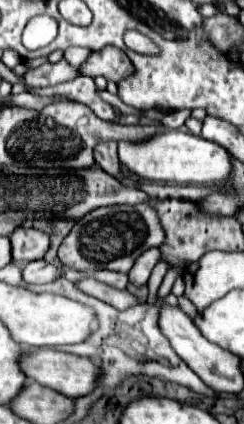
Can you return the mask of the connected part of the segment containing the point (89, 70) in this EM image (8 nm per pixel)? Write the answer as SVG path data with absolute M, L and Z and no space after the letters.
M106 46L98 52L92 52L90 58L82 64L82 74L96 78L96 76L104 76L106 80L112 82L120 82L122 78L130 76L130 70L134 70L130 58L112 46Z

